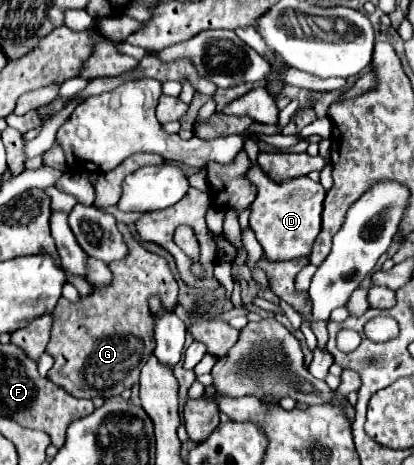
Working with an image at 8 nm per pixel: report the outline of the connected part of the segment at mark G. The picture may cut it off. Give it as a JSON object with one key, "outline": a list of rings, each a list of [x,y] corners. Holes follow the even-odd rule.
{"outline":[[[118,222],[118,228],[128,244],[128,256],[108,264],[112,282],[94,288],[90,296],[78,302],[60,298],[52,312],[54,324],[46,352],[54,358],[54,366],[48,378],[76,398],[110,398],[132,388],[138,382],[144,360],[156,348],[148,298],[158,296],[168,312],[174,312],[178,304],[179,286],[168,264],[150,262],[150,252],[140,244],[128,224]],[[132,266],[136,266],[134,280]]]}

